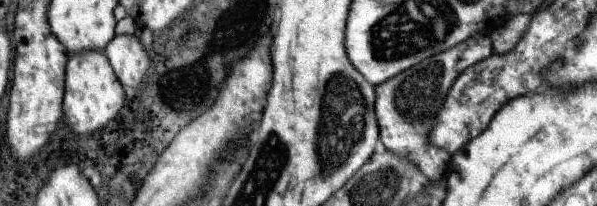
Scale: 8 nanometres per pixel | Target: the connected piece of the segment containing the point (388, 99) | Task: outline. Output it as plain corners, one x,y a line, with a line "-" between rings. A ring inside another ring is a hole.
468,37
468,41
419,61
393,78
373,86
378,137
384,149
403,158
408,157
428,179
438,179
444,173
450,153
429,144
429,133
435,123
436,112
442,107
452,82
460,72
492,53
488,37

